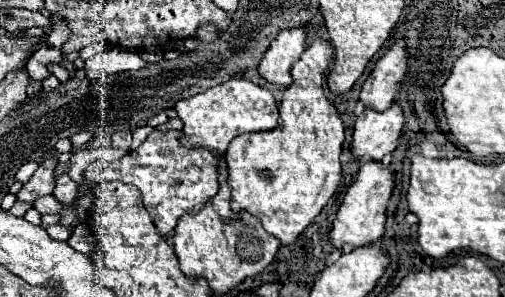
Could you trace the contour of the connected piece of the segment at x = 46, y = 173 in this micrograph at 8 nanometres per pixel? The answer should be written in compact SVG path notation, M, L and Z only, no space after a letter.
M56 156L46 158L38 170L32 174L32 178L22 186L22 190L16 194L20 202L34 202L40 196L52 194L54 190L54 168L56 168L58 160Z

